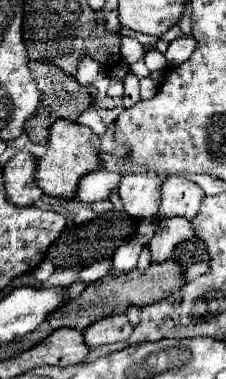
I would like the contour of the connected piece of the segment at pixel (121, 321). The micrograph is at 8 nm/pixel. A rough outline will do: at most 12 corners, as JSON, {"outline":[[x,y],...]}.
{"outline":[[111,315],[83,331],[87,347],[129,339],[127,315]]}

